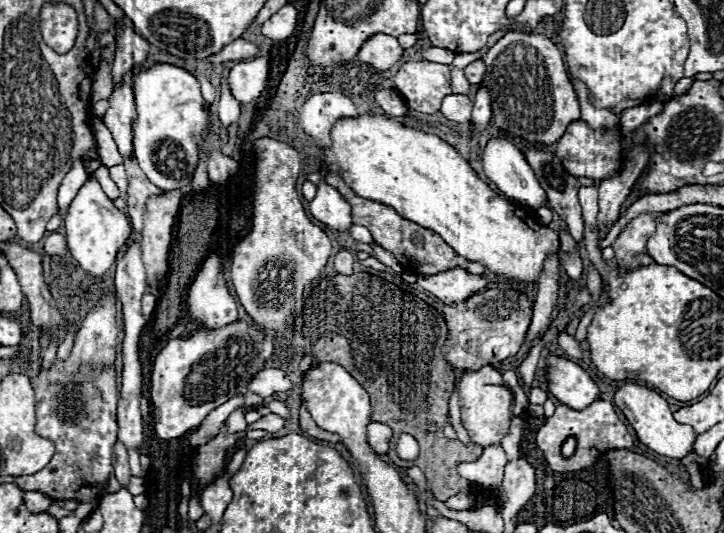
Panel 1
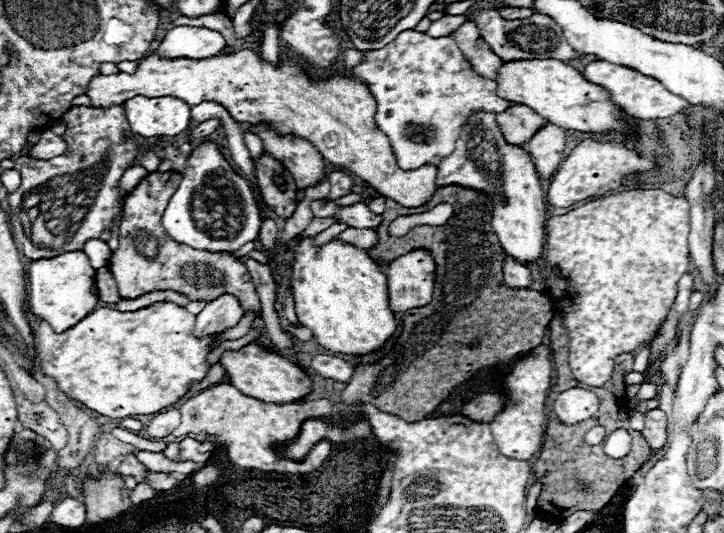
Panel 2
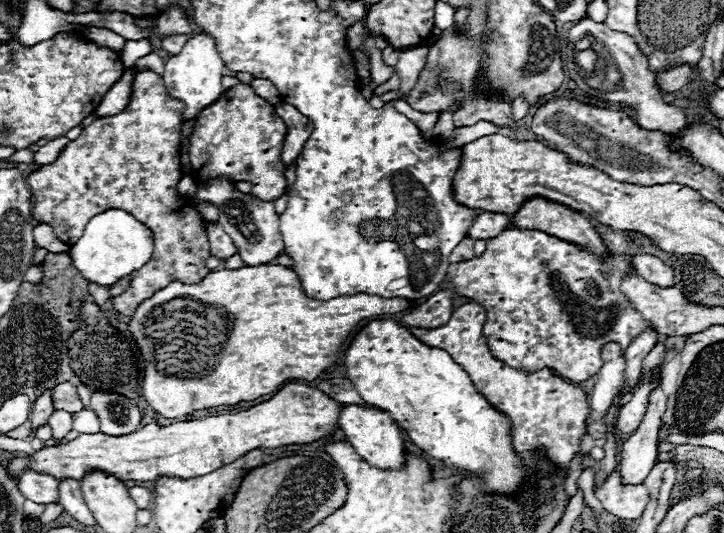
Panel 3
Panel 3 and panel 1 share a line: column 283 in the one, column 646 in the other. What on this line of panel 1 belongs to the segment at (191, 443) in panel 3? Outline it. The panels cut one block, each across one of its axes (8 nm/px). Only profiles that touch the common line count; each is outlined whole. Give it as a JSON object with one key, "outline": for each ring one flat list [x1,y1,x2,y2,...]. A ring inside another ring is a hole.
{"outline":[[624,384,614,396,614,404,626,414,628,422,636,430,638,440,642,444,646,444,650,450,654,450,656,454,668,456,668,458,684,458,686,454,692,452,692,444,696,438,692,426,678,424,672,418,668,402,658,392,654,392,646,386,638,386,638,384]]}

